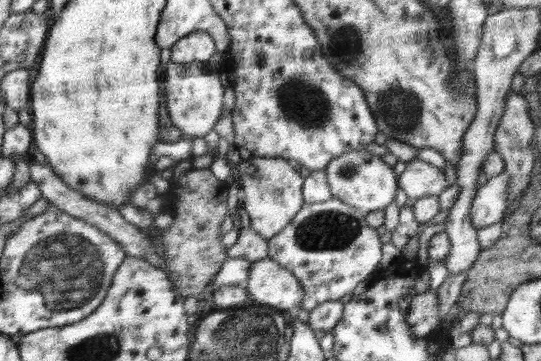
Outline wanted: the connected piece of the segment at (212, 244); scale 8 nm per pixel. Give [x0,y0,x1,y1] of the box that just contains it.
[155,169,229,300]

